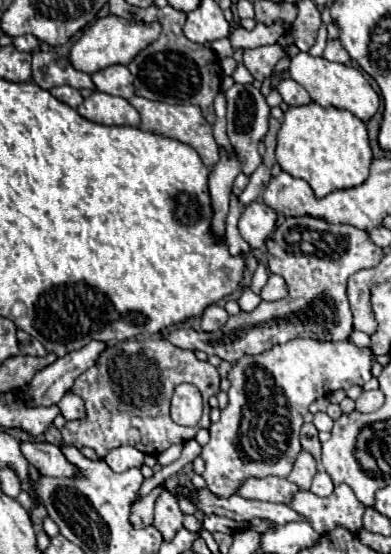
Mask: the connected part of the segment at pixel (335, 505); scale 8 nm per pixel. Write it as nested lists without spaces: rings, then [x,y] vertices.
[[[343,485],[335,487],[329,497],[317,497],[311,491],[297,491],[287,505],[307,519],[319,535],[329,533],[329,529],[335,529],[337,525],[353,531],[359,531],[363,525],[361,517],[365,505],[361,505],[355,493]]]

